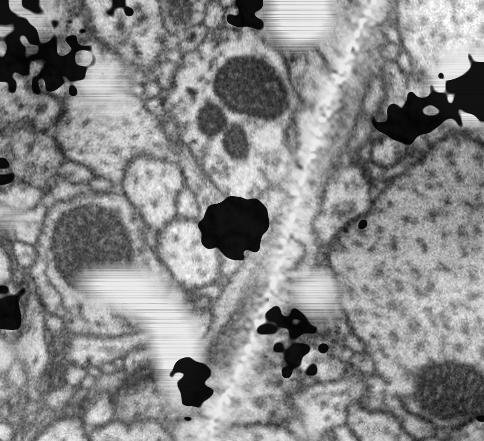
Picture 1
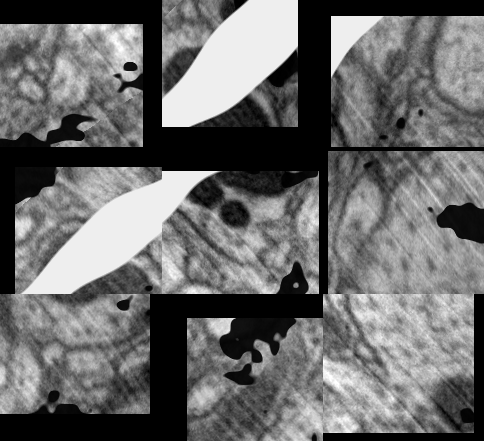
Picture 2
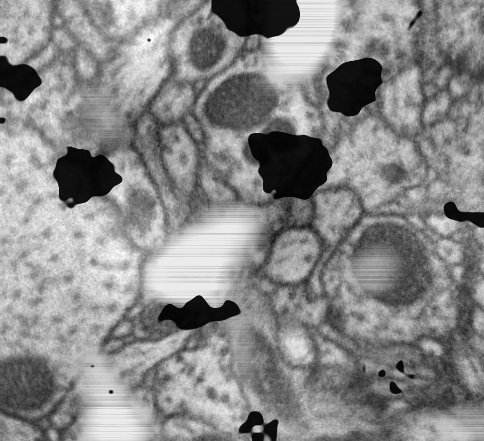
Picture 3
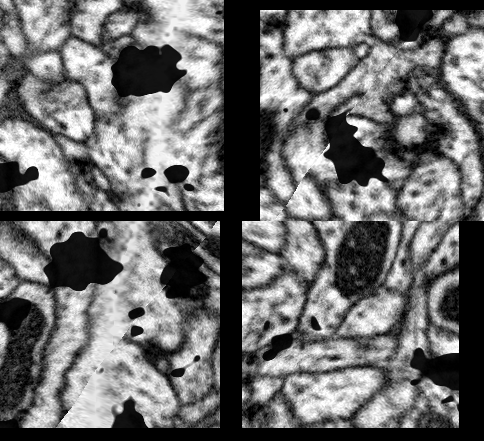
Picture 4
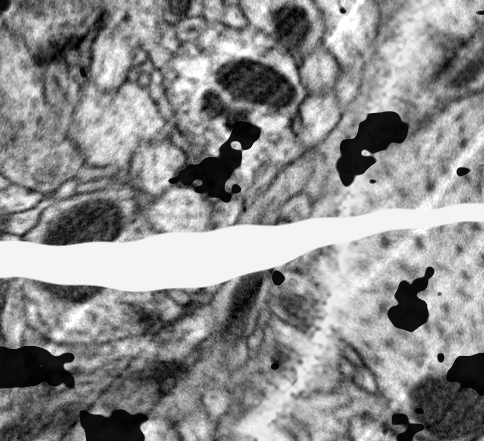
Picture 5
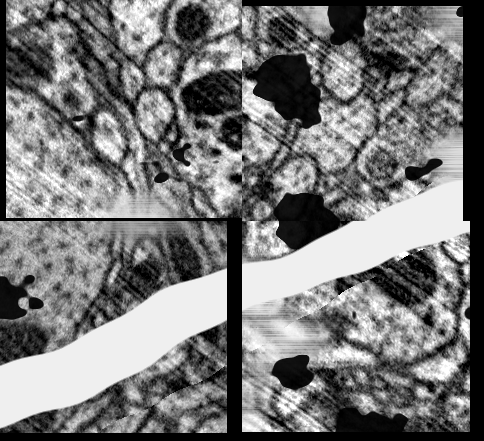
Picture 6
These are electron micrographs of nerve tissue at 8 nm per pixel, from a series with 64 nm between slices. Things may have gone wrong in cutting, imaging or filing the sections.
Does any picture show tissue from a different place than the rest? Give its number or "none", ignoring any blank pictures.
4

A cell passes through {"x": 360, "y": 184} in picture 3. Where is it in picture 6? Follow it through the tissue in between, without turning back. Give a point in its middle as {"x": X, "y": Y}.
{"x": 333, "y": 133}

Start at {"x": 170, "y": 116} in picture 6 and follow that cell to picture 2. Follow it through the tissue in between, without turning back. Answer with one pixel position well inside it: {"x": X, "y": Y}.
{"x": 311, "y": 218}

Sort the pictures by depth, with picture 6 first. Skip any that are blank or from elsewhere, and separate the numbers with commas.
6, 5, 1, 2, 3

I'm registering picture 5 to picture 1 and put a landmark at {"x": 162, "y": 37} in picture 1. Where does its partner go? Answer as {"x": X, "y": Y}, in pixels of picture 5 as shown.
{"x": 162, "y": 26}

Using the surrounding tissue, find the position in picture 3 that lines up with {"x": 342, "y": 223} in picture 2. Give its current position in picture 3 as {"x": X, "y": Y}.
{"x": 148, "y": 185}

